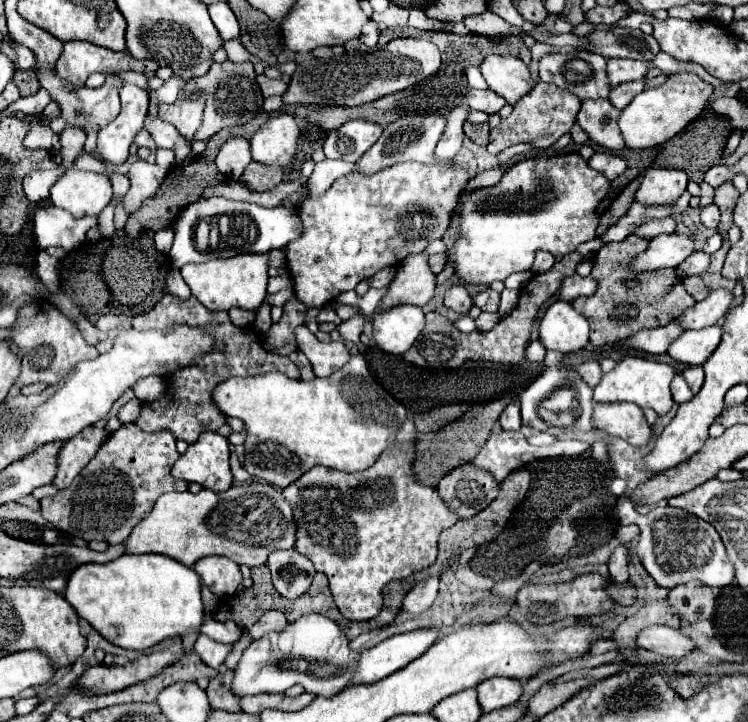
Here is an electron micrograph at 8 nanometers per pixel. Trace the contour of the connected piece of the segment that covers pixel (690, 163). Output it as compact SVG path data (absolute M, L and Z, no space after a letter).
M706 110L684 132L676 134L672 140L668 140L666 144L662 144L662 150L660 150L660 154L658 154L656 162L654 162L654 168L684 170L690 180L694 180L694 182L700 184L704 180L704 172L710 170L714 164L720 164L720 156L722 156L724 144L726 144L726 140L728 140L730 134L732 134L732 126L728 124L728 120L724 120L716 112Z

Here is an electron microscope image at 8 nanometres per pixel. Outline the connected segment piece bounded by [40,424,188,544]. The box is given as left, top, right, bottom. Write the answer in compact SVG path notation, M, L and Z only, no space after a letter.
M122 424L116 432L108 436L108 440L100 448L100 452L94 456L94 460L74 478L74 482L68 488L60 490L52 498L40 500L40 512L58 530L64 530L76 538L82 538L86 542L104 540L108 544L120 544L130 536L132 528L150 514L154 502L164 492L186 492L188 490L188 482L178 480L170 474L170 468L178 460L178 456L180 454L176 450L176 438L172 436L172 432L164 430L164 432L148 434L140 430L136 424Z

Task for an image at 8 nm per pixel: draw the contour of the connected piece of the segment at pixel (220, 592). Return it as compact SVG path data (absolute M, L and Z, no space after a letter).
M206 556L194 564L194 570L200 574L202 584L208 586L210 592L218 598L234 596L242 582L238 564L224 556Z

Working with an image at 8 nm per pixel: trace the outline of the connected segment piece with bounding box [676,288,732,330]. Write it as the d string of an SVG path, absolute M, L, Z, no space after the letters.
M718 288L712 290L710 296L702 302L696 302L692 308L688 308L684 314L680 314L680 324L684 330L700 330L706 326L714 326L718 320L722 320L732 304L732 292Z

